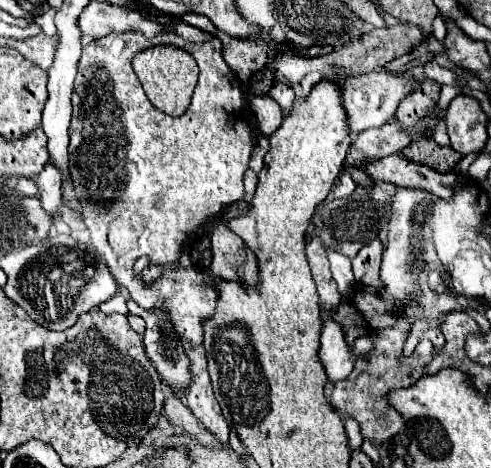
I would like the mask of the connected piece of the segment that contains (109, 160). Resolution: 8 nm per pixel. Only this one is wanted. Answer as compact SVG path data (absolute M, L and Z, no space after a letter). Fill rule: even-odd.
M165 16L155 18L155 22L161 26L155 40L131 30L83 44L69 128L71 178L81 200L83 222L91 232L91 242L111 274L129 290L141 308L167 308L171 312L195 374L187 390L187 406L215 440L223 448L229 448L229 424L213 396L203 346L203 324L215 314L217 294L205 286L205 272L193 267L165 272L159 282L145 286L133 276L133 264L141 256L149 256L153 264L175 264L181 256L183 242L201 224L219 214L221 208L243 200L243 174L249 168L255 122L247 112L247 100L237 76L223 62L221 40L213 36L207 42L187 42L173 32L175 18ZM153 44L175 44L187 50L201 66L193 100L179 118L159 112L147 100L133 74L131 58Z

